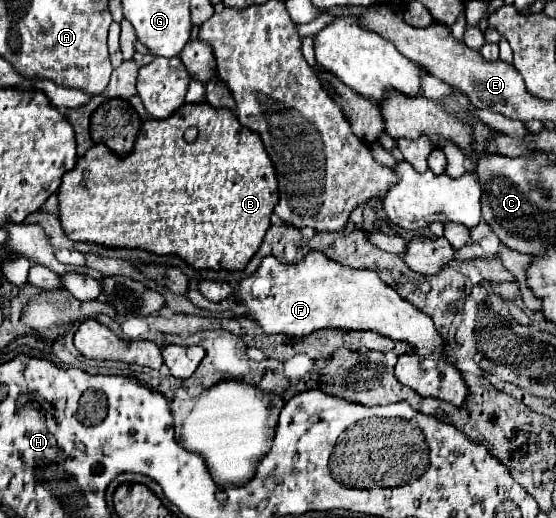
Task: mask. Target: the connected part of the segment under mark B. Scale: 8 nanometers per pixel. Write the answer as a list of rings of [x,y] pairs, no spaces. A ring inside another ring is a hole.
[[[185,103],[185,105],[181,105],[181,109],[177,109],[177,113],[173,113],[167,119],[147,119],[141,125],[141,133],[135,141],[133,153],[129,153],[127,157],[117,159],[113,153],[109,153],[109,149],[105,149],[105,145],[95,145],[83,157],[79,157],[77,167],[63,175],[63,181],[59,187],[59,217],[65,227],[65,233],[69,233],[69,237],[73,237],[73,241],[91,241],[91,243],[99,243],[99,245],[107,245],[107,247],[139,247],[139,249],[145,249],[145,251],[151,251],[157,255],[175,253],[195,269],[235,271],[235,269],[245,269],[249,259],[257,253],[257,249],[271,225],[269,219],[273,215],[277,201],[279,201],[277,177],[275,177],[273,163],[269,161],[269,155],[265,153],[265,147],[261,145],[261,137],[257,137],[257,133],[253,133],[251,129],[241,127],[231,109],[225,109],[225,107],[217,109],[209,103]],[[187,127],[197,127],[197,131],[199,131],[199,135],[193,143],[187,143],[183,137]]]

